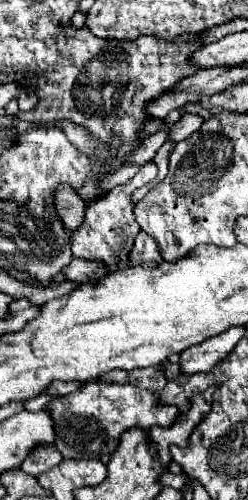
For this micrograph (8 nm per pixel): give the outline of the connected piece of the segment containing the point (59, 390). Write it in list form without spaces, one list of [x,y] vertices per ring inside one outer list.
[[[55,380],[55,384],[51,384],[51,388],[47,388],[47,392],[45,394],[49,394],[49,396],[67,396],[67,394],[71,394],[71,392],[75,392],[75,388],[81,388],[83,384],[63,384],[63,382],[59,382],[59,380]]]

